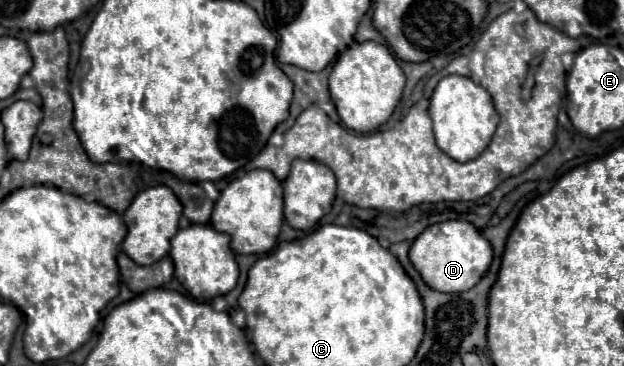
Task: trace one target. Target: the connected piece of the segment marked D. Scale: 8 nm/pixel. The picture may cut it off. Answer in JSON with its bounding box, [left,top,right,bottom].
[410,220,492,292]

